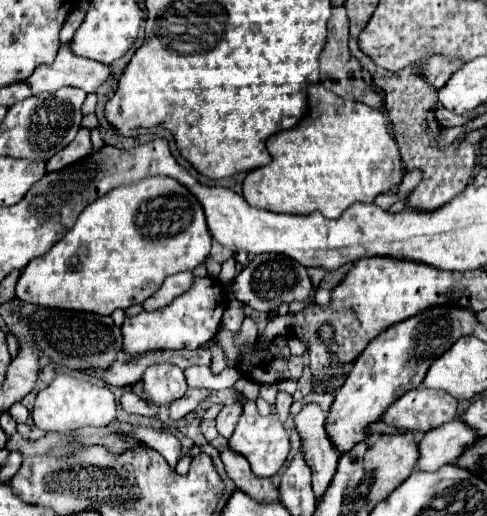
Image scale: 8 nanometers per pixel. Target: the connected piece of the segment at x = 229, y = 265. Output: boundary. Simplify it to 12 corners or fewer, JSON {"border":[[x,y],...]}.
{"border":[[234,258],[222,264],[218,274],[224,286],[234,280],[236,276],[236,260]]}

